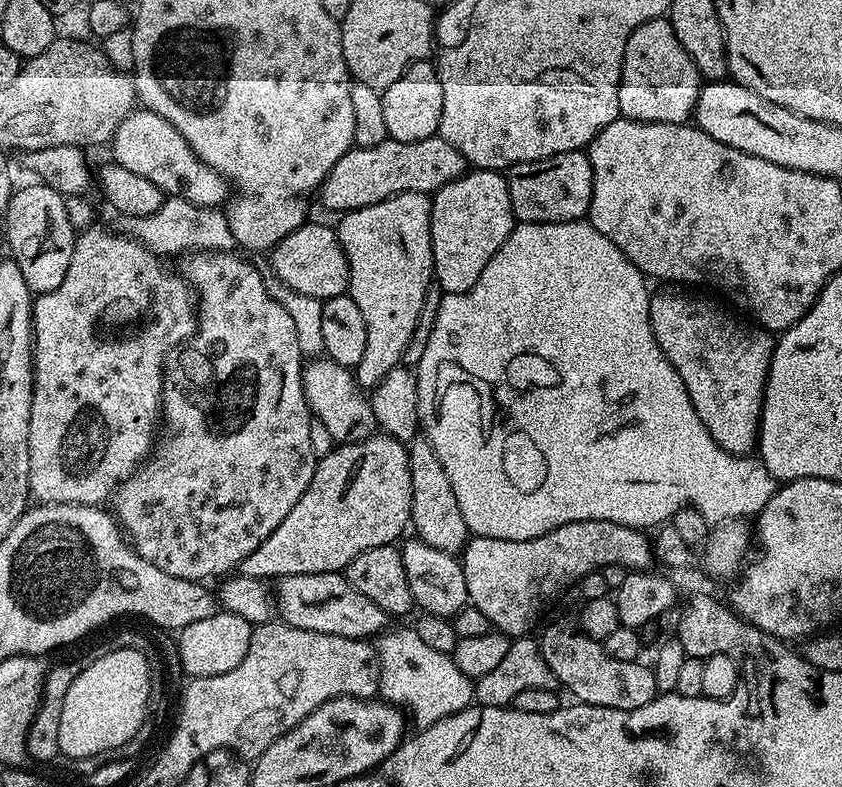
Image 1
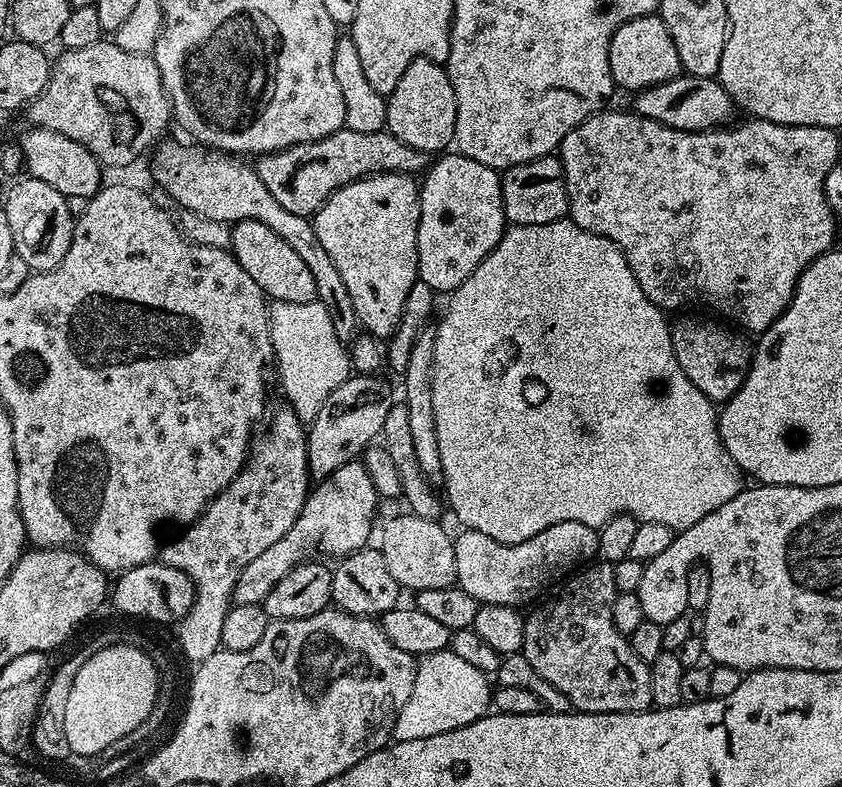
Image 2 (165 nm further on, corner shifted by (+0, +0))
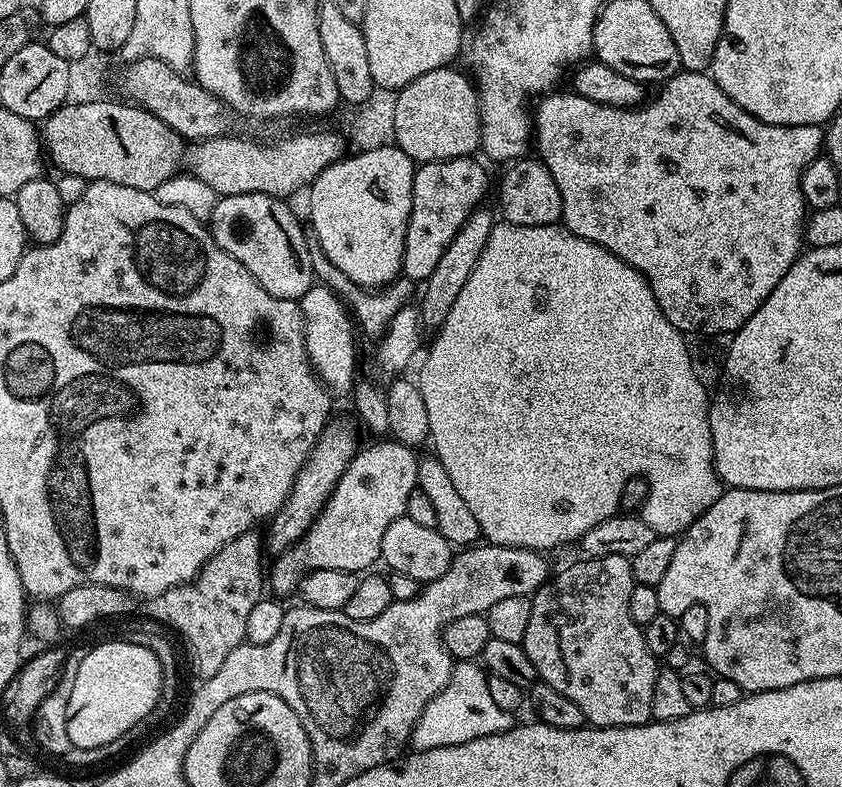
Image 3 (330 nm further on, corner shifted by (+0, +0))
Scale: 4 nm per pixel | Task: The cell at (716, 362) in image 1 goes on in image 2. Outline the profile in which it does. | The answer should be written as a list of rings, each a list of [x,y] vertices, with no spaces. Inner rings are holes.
[[[680,320],[671,325],[672,345],[678,358],[678,366],[682,366],[686,378],[706,394],[713,402],[727,402],[742,386],[752,365],[751,343],[747,344],[739,331],[731,332],[712,320]]]

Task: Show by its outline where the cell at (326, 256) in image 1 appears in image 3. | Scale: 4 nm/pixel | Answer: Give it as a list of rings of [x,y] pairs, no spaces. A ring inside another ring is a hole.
[[[243,192],[217,199],[210,217],[212,237],[274,298],[299,301],[314,287],[312,252],[296,216],[279,196]]]

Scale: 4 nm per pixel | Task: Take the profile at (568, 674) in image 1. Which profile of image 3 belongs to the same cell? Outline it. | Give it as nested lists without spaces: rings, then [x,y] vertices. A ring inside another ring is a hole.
[[[594,556],[580,558],[577,564],[562,569],[557,576],[555,573],[530,597],[530,622],[523,642],[526,658],[534,662],[534,670],[543,683],[554,686],[558,694],[566,694],[582,710],[585,721],[597,728],[625,728],[652,720],[650,698],[658,660],[648,649],[643,627],[630,618],[630,596],[636,586],[629,557]]]

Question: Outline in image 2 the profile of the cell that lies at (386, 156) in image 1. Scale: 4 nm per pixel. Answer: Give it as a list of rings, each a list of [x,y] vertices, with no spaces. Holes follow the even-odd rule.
[[[343,127],[321,140],[295,144],[280,152],[265,152],[255,161],[254,167],[266,190],[274,194],[281,206],[286,206],[290,214],[311,218],[329,196],[350,182],[376,176],[379,172],[420,174],[429,164],[429,153],[406,146],[406,142],[390,131],[361,134],[359,130]]]

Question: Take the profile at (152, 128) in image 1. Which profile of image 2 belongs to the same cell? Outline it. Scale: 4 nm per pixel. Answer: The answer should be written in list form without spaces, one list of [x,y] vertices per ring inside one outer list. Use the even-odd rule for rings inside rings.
[[[161,139],[151,153],[155,187],[170,194],[170,198],[174,198],[179,207],[196,212],[202,218],[214,218],[214,222],[229,226],[239,220],[257,220],[270,226],[274,234],[290,242],[298,258],[302,258],[302,262],[306,262],[306,266],[314,274],[316,299],[322,302],[322,306],[326,306],[326,310],[330,310],[330,322],[334,322],[334,332],[345,346],[351,345],[358,335],[360,319],[358,314],[354,314],[354,302],[346,291],[346,282],[342,282],[342,274],[338,274],[338,266],[334,266],[330,254],[326,254],[326,249],[322,247],[322,242],[318,242],[318,234],[314,234],[311,219],[290,214],[286,206],[281,206],[275,200],[274,194],[266,190],[262,178],[258,178],[251,163],[243,164],[240,161],[243,159],[219,150],[193,146],[191,143],[179,144],[176,140],[168,139]]]

